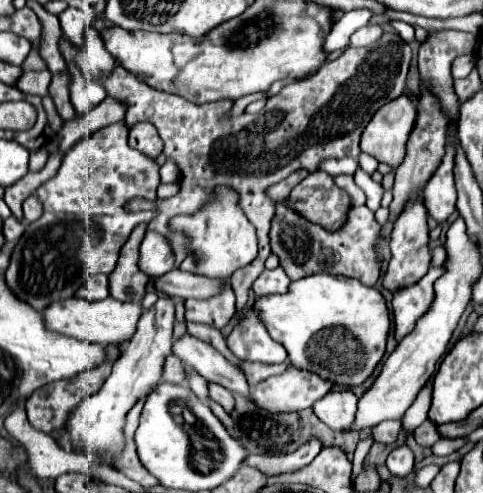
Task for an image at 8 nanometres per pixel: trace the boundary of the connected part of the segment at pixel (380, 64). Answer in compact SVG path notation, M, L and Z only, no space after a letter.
M386 32L376 44L366 48L348 48L336 60L324 62L324 68L320 68L314 76L282 88L278 94L268 98L266 108L260 114L244 112L240 116L228 114L234 106L230 100L198 106L180 96L148 88L124 68L114 68L102 86L108 96L120 98L128 104L124 120L126 128L132 128L132 124L138 122L154 124L164 142L166 158L176 162L182 176L178 180L180 192L168 200L156 202L158 216L146 228L170 241L174 268L178 268L187 257L188 238L180 232L172 232L170 218L176 214L196 212L204 200L210 198L212 186L234 186L240 194L240 206L258 234L258 256L230 278L236 292L236 318L242 322L248 310L248 292L254 280L262 274L264 262L270 256L268 232L270 220L276 212L276 200L270 200L268 188L300 168L308 168L308 172L318 170L318 164L326 158L358 156L360 134L368 120L380 106L404 94L410 60L410 46L396 32Z

